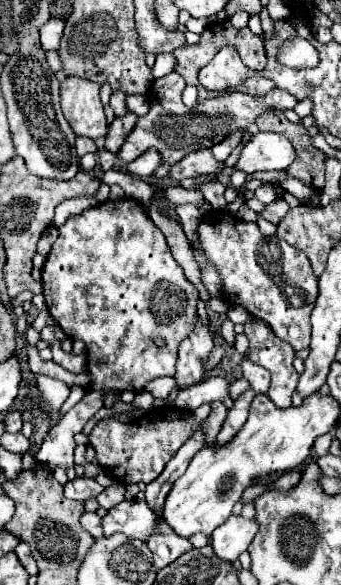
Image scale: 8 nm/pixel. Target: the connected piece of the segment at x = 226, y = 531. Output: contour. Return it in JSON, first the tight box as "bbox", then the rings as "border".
{"bbox":[211,517,257,563],"border":[[[229,517],[217,531],[211,535],[213,551],[219,559],[233,563],[253,541],[257,533],[257,523],[243,517]]]}

